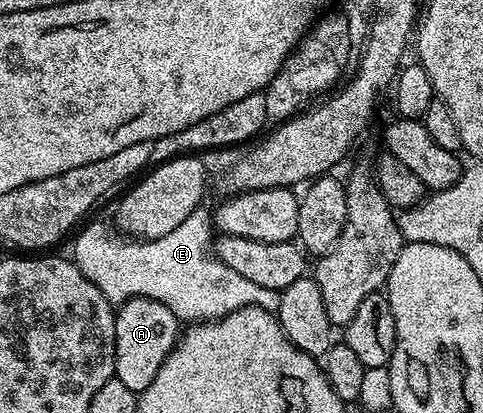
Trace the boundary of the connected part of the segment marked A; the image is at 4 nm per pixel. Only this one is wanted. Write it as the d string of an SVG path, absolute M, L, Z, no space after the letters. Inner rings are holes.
M132 298L121 304L115 319L115 378L137 395L145 391L175 347L180 336L178 326L177 316L152 298Z

